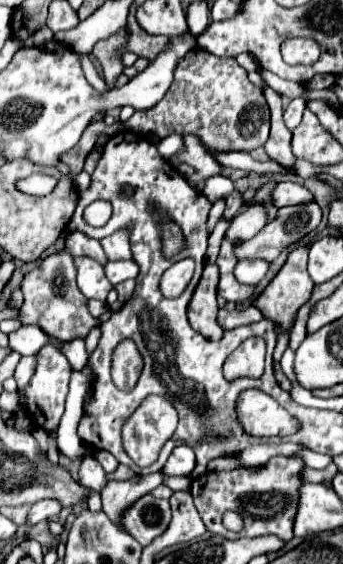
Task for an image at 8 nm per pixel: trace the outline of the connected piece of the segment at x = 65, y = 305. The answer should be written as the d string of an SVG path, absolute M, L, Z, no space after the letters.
M72 231L66 241L66 251L48 257L42 261L34 271L30 271L24 281L22 281L22 293L24 293L24 303L22 303L22 323L32 323L40 325L48 335L60 339L60 341L72 341L76 337L86 337L88 331L100 325L98 318L93 317L86 309L86 297L82 297L78 285L76 285L76 273L74 273L74 255L86 255L98 261L100 265L108 263L108 257L100 245L100 241L90 239L86 233Z

